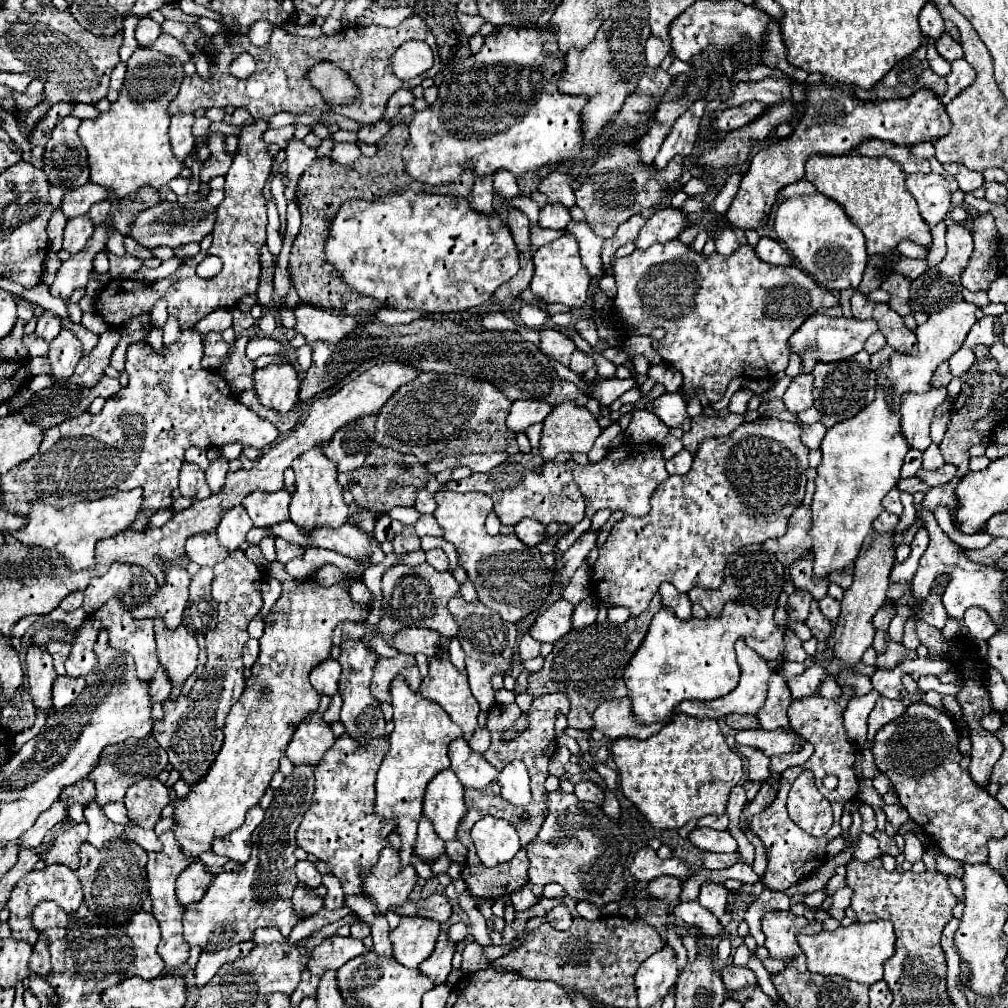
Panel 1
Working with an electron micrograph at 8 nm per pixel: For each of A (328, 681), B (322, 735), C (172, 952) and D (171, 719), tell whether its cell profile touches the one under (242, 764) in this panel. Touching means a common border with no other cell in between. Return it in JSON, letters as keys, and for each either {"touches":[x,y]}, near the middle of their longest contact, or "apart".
{"A":{"touches":[310,680]},"B":{"touches":[295,731]},"C":{"touches":[179,847]},"D":{"touches":[223,737]}}

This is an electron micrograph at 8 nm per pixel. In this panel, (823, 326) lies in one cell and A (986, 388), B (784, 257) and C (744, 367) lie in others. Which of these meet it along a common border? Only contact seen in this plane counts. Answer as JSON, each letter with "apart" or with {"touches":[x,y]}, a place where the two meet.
{"A":"apart","B":"apart","C":{"touches":[797,328]}}

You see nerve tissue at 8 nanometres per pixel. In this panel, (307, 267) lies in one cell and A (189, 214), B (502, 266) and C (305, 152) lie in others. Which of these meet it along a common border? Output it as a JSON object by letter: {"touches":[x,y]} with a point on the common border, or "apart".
{"A":"apart","B":{"touches":[331,265]},"C":{"touches":[302,176]}}

